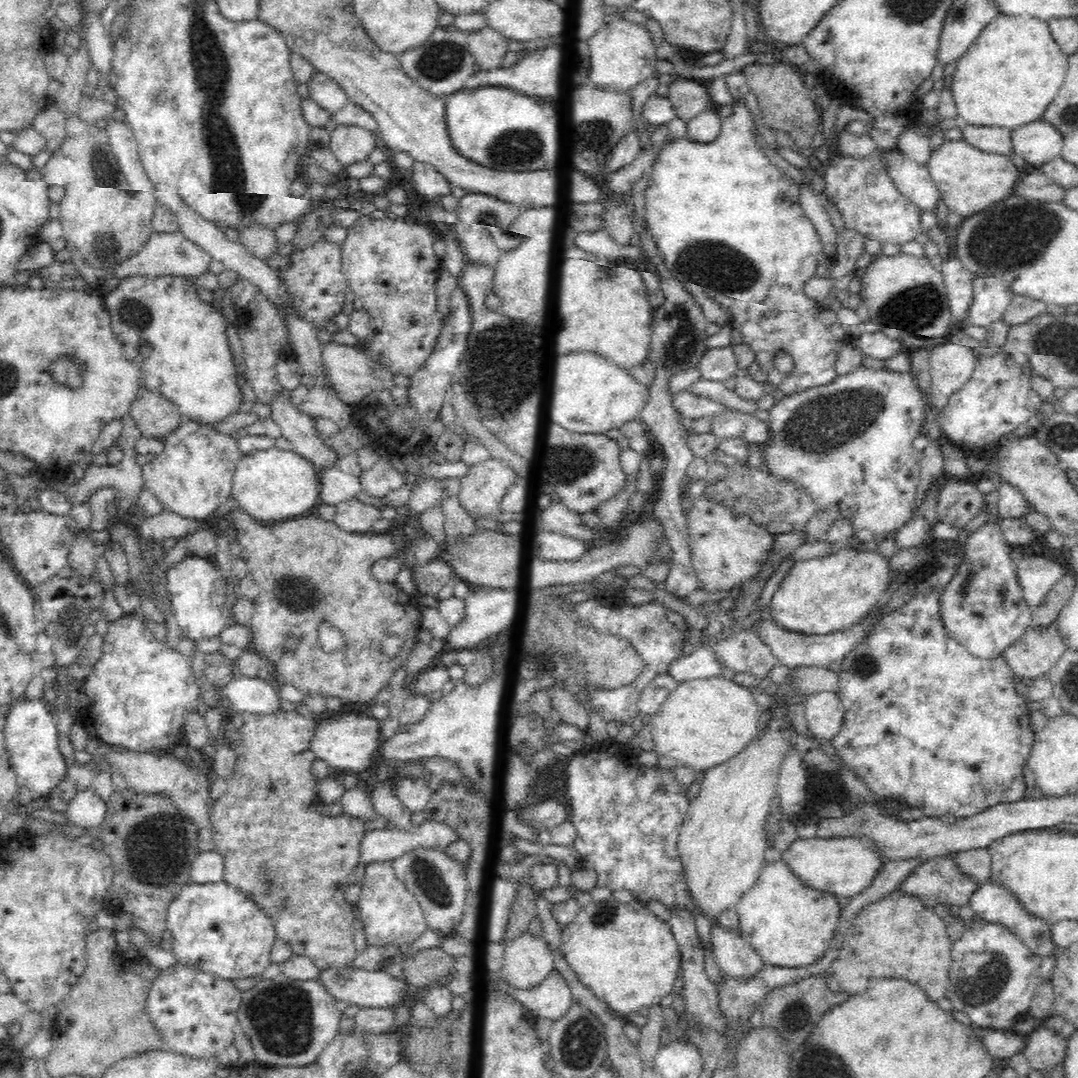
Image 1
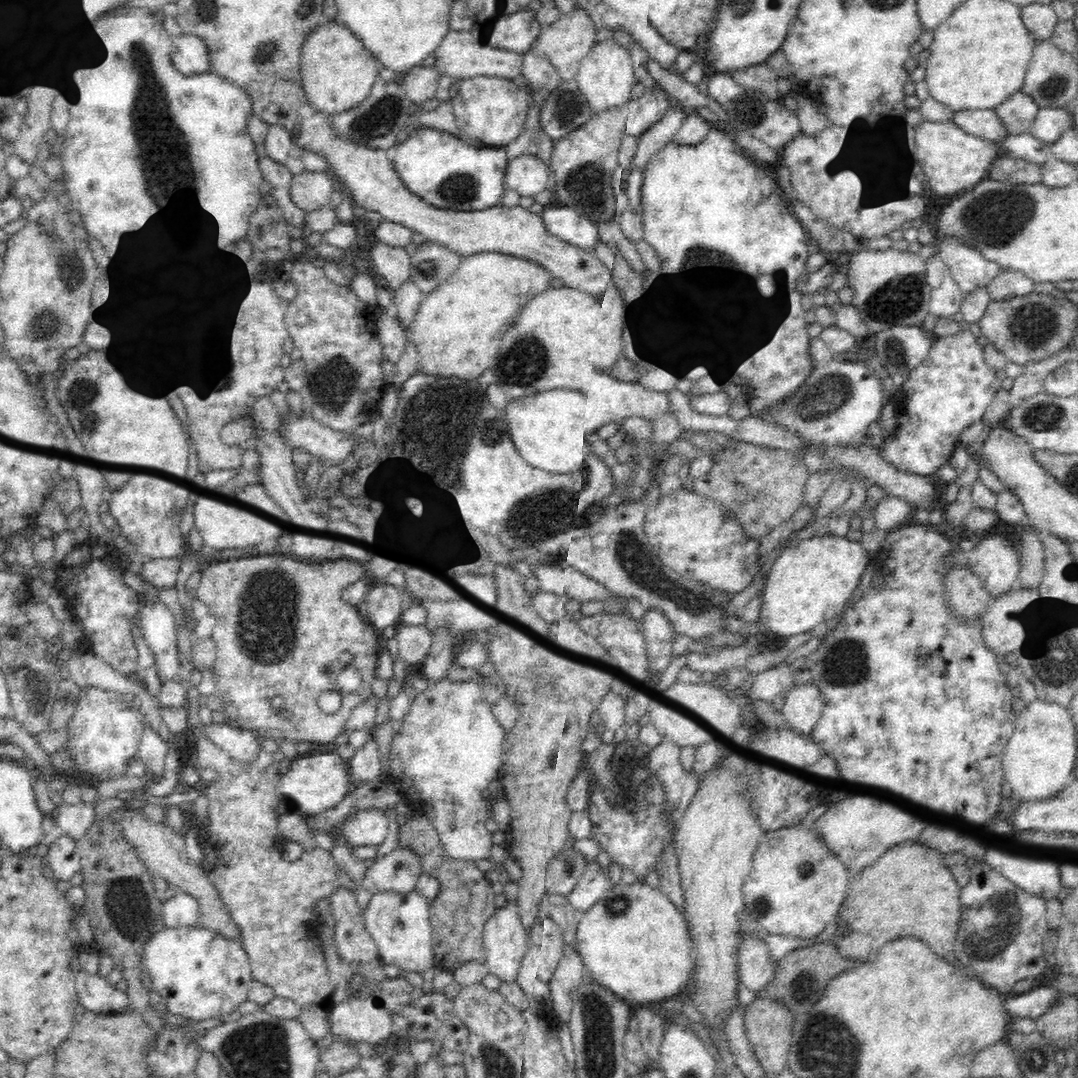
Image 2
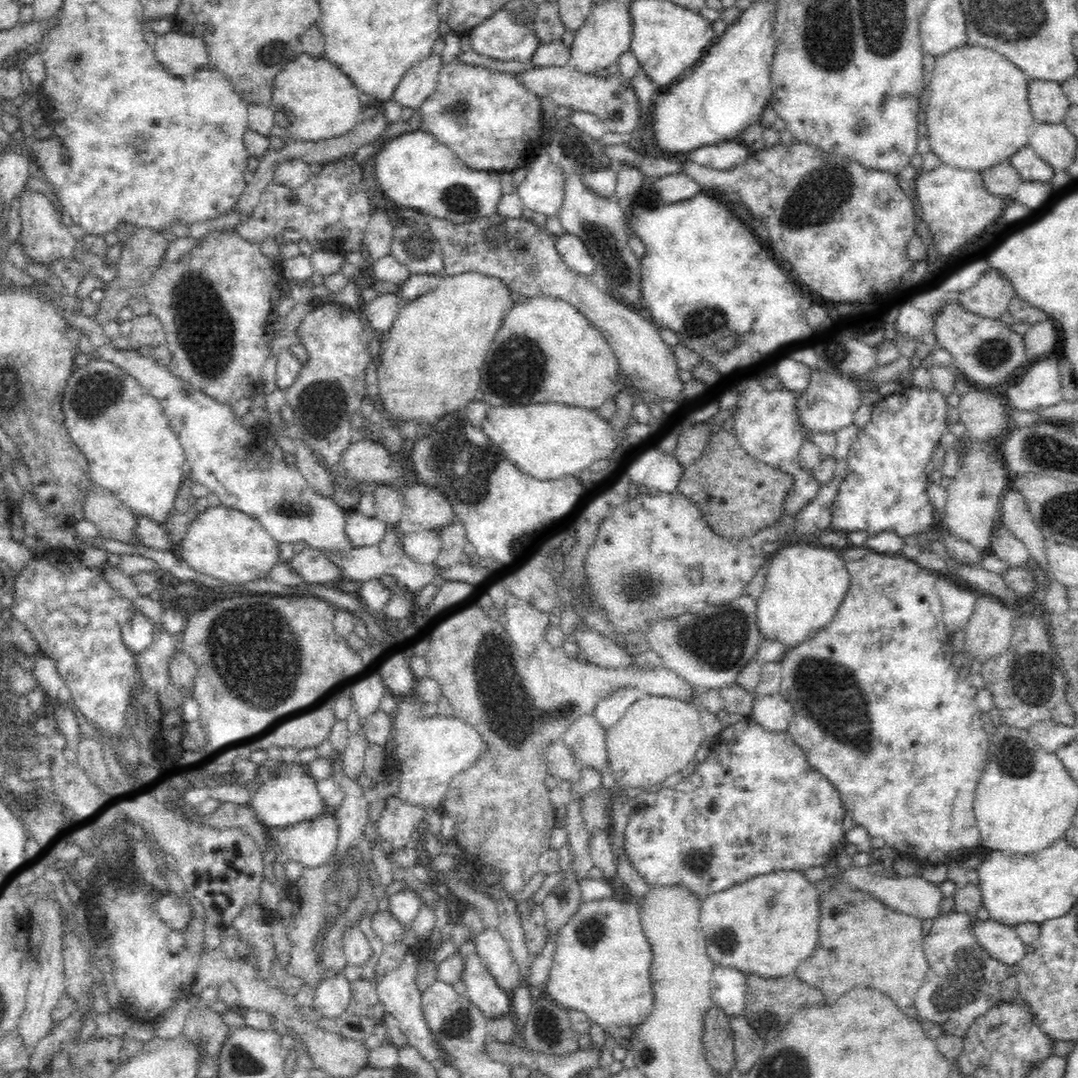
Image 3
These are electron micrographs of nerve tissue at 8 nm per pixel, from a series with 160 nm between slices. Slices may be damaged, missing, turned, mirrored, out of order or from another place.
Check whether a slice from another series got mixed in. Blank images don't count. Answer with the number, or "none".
none

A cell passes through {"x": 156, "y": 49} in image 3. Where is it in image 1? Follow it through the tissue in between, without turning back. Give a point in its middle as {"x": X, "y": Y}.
{"x": 237, "y": 1}

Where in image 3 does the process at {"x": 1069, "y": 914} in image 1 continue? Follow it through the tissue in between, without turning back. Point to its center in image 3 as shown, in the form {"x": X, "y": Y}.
{"x": 1037, "y": 888}

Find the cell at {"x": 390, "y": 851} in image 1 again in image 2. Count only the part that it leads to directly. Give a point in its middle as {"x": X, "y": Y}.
{"x": 400, "y": 872}

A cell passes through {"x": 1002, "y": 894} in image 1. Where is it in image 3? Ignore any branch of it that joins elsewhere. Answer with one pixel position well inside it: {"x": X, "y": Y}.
{"x": 1001, "y": 941}

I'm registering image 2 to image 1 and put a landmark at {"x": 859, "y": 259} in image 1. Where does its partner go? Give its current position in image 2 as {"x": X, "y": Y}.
{"x": 837, "y": 255}

